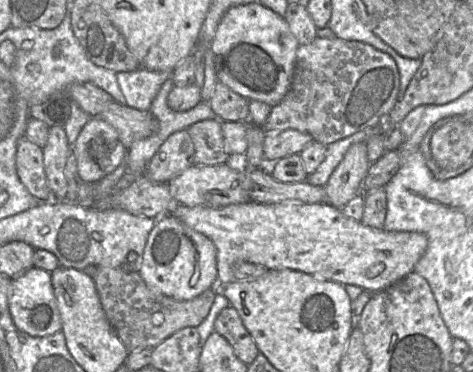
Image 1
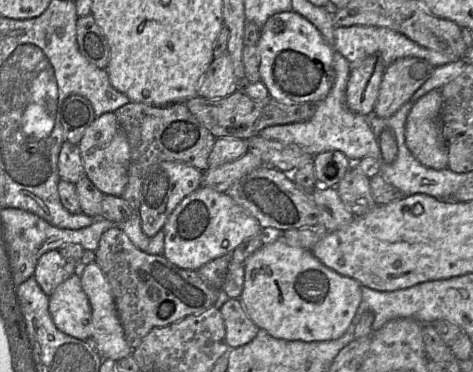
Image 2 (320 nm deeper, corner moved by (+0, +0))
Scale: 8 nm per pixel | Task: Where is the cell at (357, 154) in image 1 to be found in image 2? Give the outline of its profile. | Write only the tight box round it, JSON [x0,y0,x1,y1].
[373,57,434,117]

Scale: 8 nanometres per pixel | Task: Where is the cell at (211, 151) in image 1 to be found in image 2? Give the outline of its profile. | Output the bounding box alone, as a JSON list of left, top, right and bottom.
[114,102,216,213]

